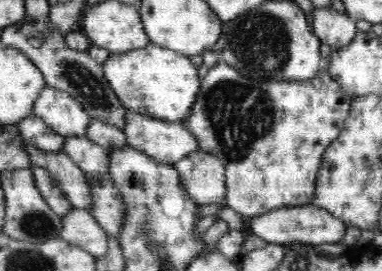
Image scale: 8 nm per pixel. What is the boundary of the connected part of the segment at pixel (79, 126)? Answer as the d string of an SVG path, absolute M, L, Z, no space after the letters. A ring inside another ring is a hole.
M47 86L34 104L33 115L38 119L44 120L48 126L63 137L83 137L87 133L91 116L87 114L85 108L77 102L69 93Z

